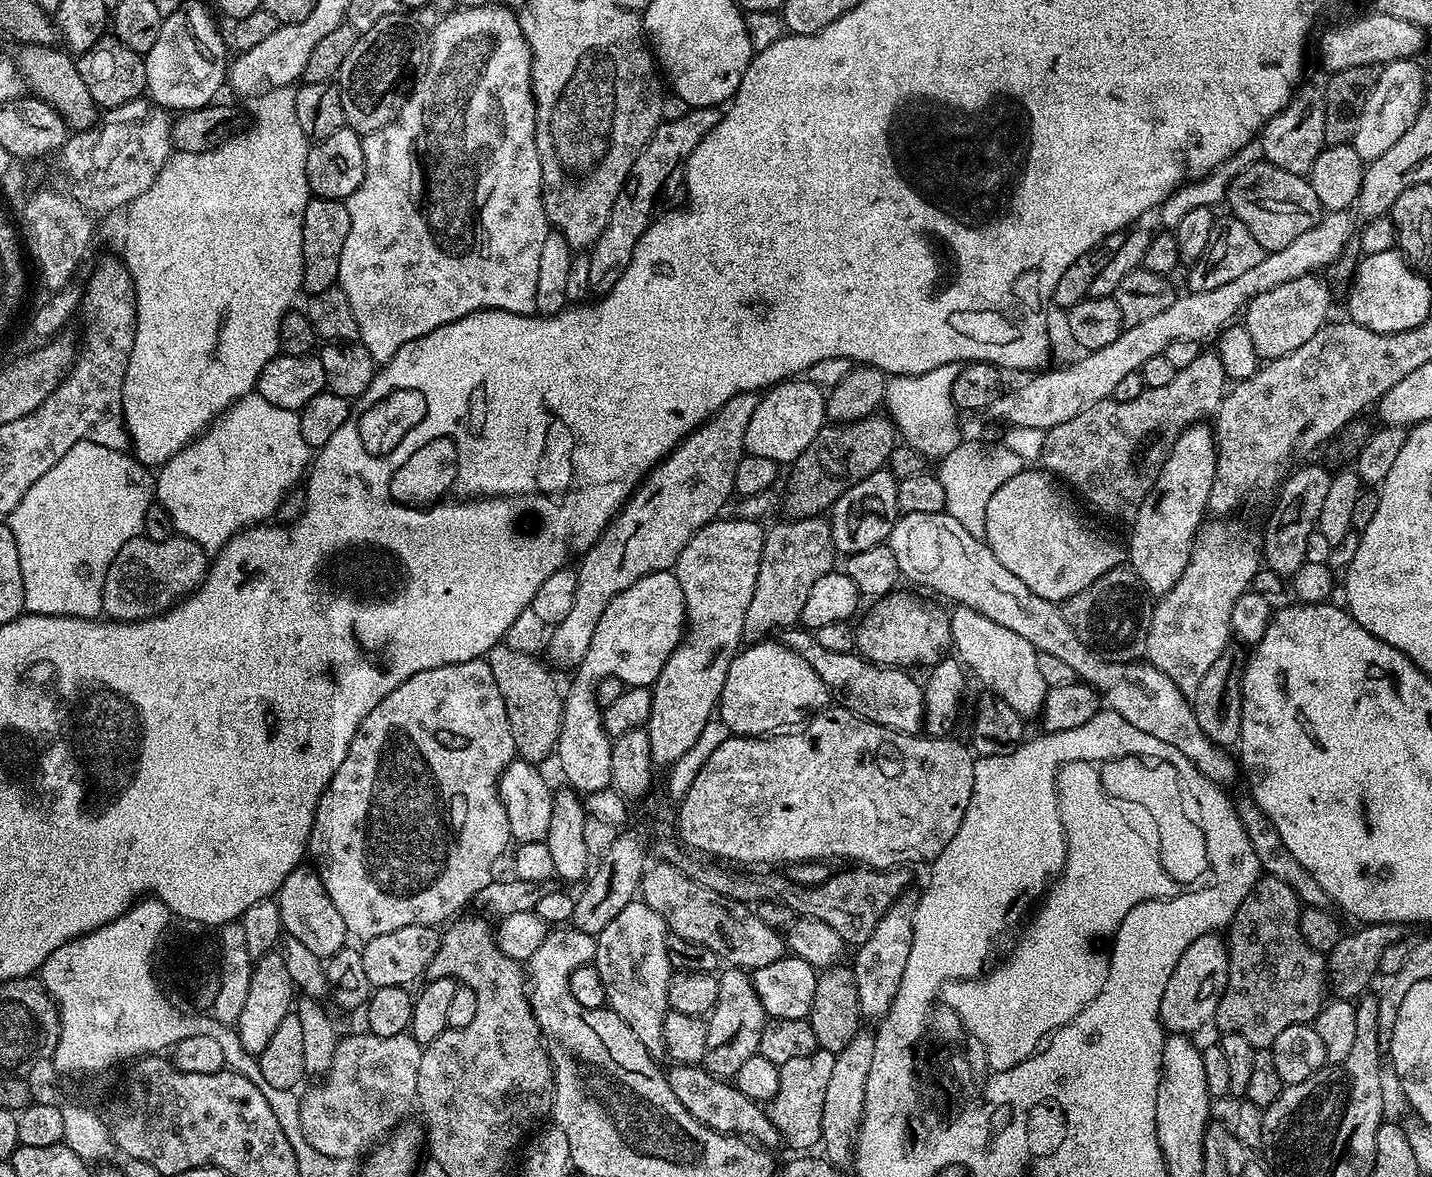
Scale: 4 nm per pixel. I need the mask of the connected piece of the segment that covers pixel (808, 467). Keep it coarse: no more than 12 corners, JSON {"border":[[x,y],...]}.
{"border":[[829,423],[792,461],[783,515],[827,513],[881,471],[896,425]]}

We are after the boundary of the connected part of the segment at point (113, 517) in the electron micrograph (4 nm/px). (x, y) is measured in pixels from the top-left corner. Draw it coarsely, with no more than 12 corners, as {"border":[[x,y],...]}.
{"border":[[83,440],[6,520],[24,612],[102,612],[153,469]]}

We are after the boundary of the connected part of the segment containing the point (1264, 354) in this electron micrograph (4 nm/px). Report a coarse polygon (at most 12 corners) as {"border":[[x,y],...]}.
{"border":[[1316,274],[1249,300],[1242,323],[1257,357],[1298,350],[1329,323]]}

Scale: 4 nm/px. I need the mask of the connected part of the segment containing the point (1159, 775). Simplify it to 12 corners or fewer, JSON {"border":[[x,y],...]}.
{"border":[[1103,761],[1102,790],[1147,809],[1176,885],[1209,871],[1206,838],[1174,766]]}

